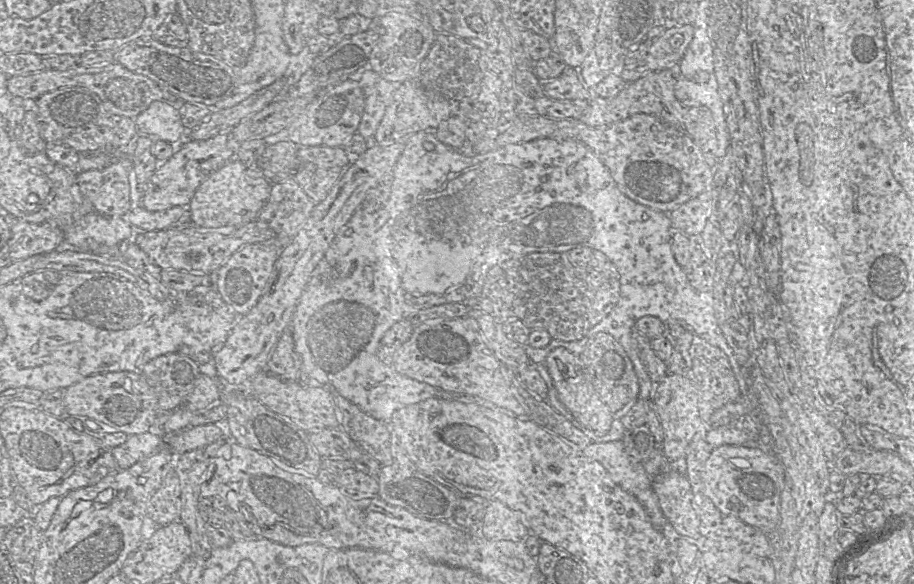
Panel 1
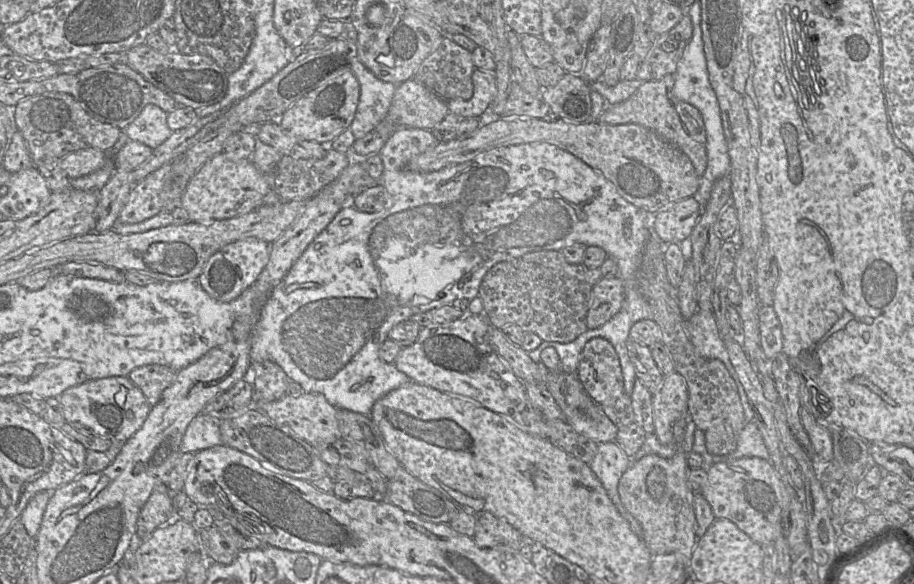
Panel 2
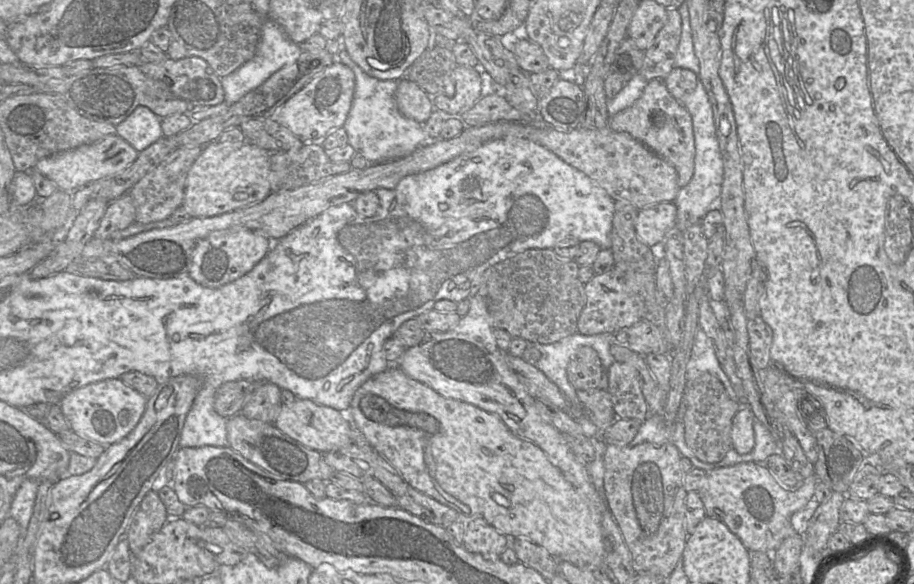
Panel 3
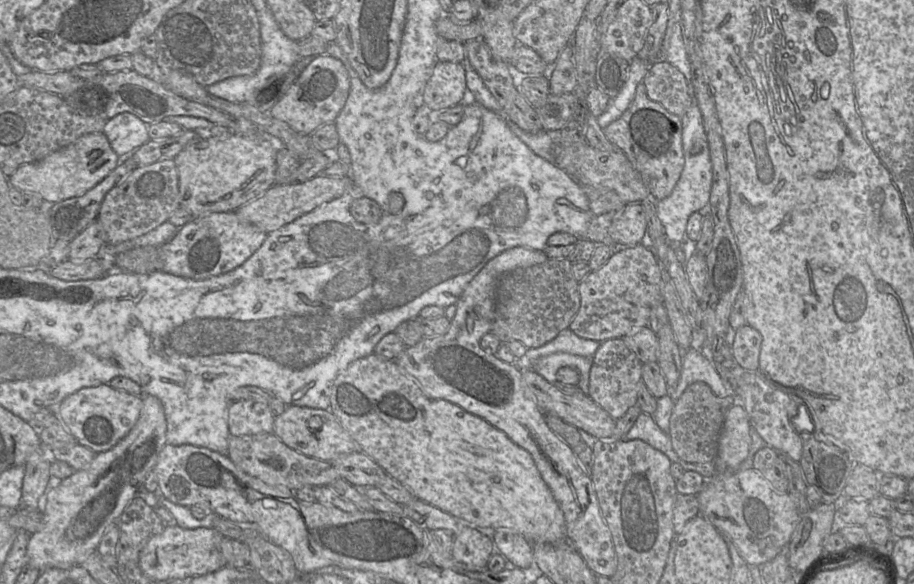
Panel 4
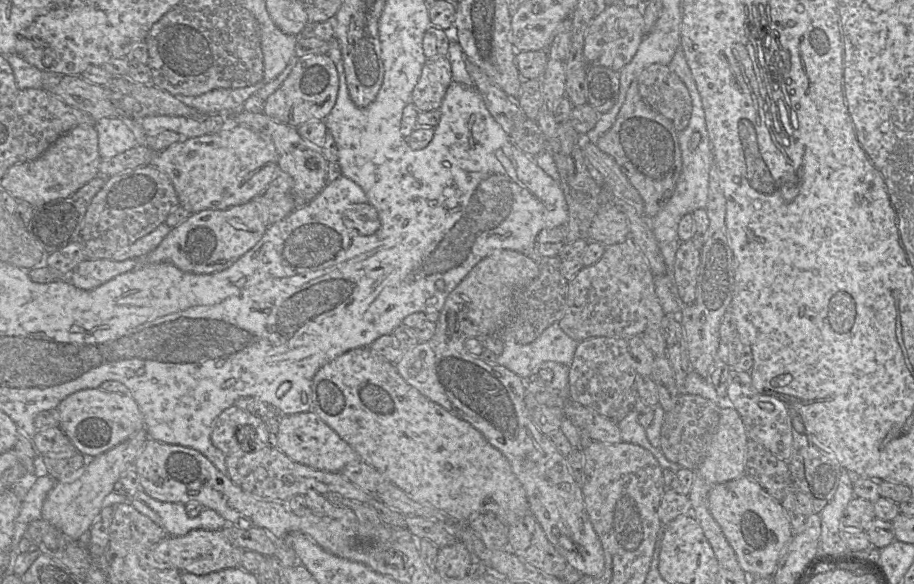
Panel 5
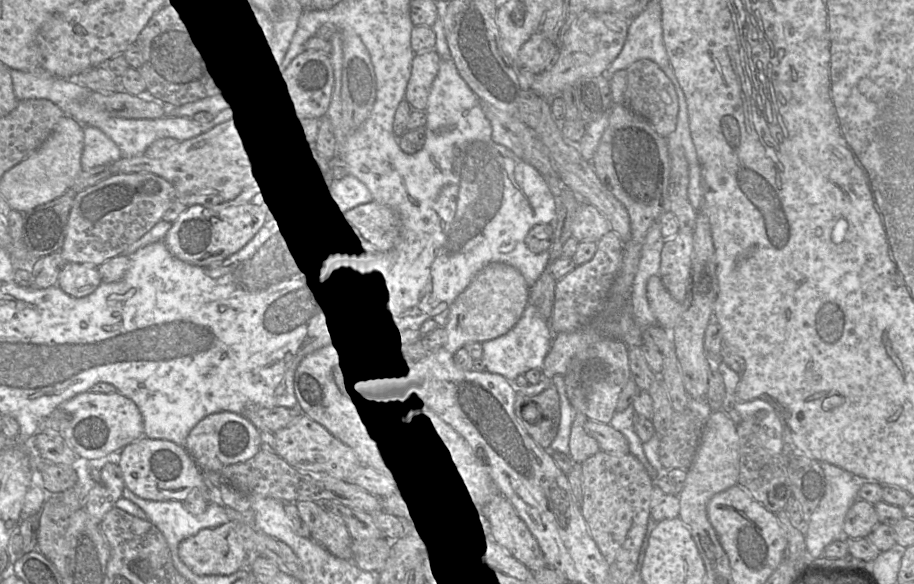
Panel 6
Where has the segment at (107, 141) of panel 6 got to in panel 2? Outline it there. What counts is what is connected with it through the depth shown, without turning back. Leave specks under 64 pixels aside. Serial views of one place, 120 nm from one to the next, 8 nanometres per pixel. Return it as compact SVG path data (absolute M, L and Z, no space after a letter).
M147 104L141 113L123 129L130 140L143 143L154 149L172 134L167 125L167 115L155 104Z

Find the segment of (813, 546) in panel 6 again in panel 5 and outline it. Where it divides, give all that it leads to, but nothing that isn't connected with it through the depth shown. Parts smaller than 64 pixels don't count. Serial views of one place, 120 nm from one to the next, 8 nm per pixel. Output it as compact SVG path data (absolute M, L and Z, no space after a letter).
M842 471L835 494L819 513L821 517L820 543L841 531L841 517L849 502L855 497L853 475L856 474Z

